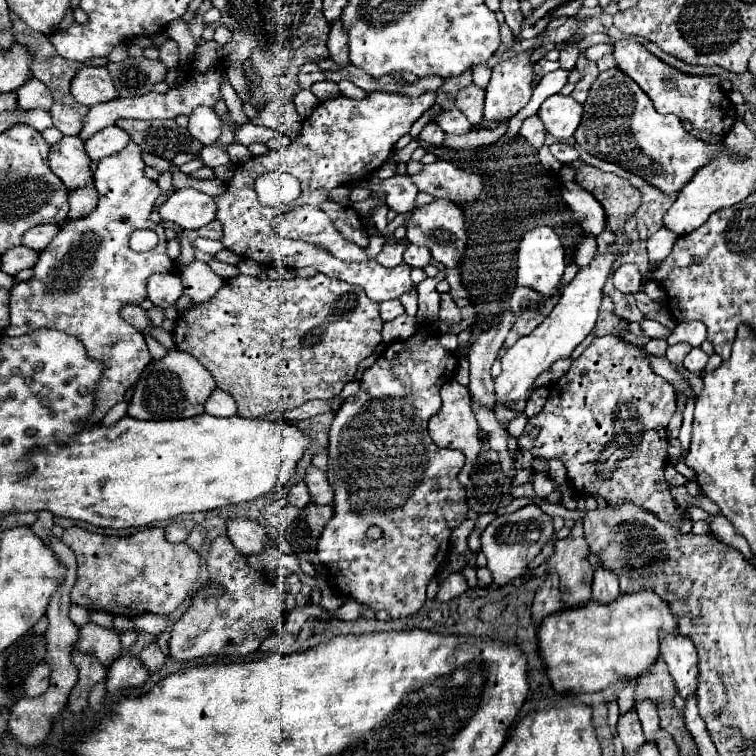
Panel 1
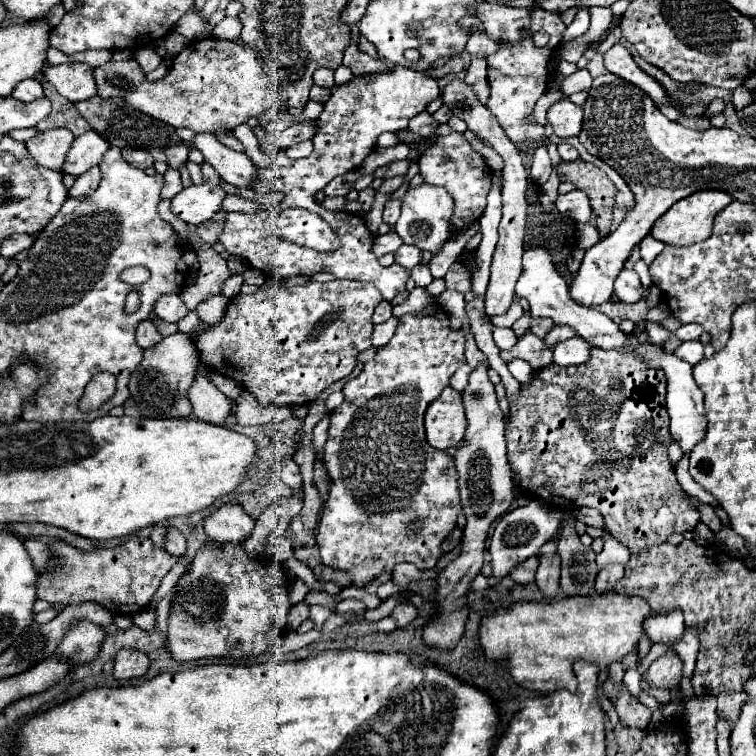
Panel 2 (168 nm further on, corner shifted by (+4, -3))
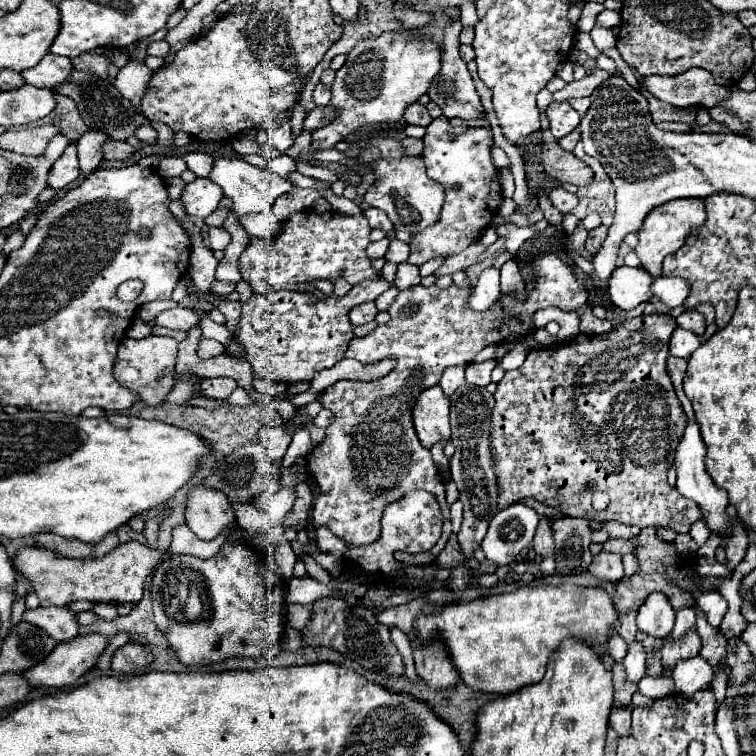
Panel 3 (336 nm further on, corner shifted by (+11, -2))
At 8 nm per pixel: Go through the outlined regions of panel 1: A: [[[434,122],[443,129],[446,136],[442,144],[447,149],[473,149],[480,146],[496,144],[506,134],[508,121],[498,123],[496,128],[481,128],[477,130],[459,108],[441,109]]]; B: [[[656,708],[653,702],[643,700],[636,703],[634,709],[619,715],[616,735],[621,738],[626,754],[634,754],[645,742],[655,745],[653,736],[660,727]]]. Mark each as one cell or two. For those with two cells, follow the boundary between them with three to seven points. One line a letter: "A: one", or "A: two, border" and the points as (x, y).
A: two, border (473, 128), (464, 134), (446, 135)
B: two, border (634, 709), (640, 725), (646, 741)

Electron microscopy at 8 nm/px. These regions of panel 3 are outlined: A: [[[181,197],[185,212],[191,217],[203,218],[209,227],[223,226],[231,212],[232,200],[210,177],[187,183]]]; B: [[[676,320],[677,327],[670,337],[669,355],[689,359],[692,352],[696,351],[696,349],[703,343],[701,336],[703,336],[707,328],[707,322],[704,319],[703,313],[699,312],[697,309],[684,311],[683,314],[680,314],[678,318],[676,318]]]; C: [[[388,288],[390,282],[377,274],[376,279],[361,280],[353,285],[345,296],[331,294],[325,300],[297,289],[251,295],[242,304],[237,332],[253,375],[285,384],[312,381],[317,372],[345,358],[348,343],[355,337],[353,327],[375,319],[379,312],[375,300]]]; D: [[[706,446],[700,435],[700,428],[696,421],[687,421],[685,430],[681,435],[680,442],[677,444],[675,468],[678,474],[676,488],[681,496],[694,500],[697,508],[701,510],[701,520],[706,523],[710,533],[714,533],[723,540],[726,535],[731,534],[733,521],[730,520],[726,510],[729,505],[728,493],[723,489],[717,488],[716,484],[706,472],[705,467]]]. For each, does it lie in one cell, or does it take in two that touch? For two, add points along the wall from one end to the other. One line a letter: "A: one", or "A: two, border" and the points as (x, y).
A: two, border (224, 194), (217, 206), (203, 218)
B: two, border (677, 326), (685, 327), (700, 336)
C: two, border (374, 301), (369, 300), (358, 303), (347, 314), (349, 322), (353, 326)
D: one

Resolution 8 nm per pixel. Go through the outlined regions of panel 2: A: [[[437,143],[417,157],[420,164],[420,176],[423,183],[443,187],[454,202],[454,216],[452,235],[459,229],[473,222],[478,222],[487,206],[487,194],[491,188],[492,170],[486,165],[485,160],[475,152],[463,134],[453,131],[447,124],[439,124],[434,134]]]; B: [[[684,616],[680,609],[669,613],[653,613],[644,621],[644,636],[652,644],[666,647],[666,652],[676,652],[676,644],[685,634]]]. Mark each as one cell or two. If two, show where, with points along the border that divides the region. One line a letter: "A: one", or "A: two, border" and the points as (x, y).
A: one
B: one

